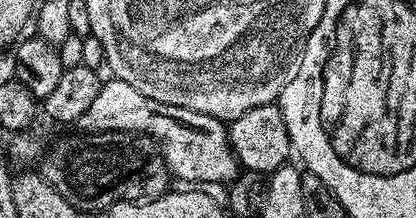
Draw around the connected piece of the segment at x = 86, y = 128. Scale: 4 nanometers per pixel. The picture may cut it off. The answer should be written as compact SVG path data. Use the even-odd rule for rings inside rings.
M118 79L110 80L104 80L100 84L92 105L81 114L81 119L77 125L82 132L106 133L114 131L116 133L141 133L152 137L163 153L168 169L180 181L188 183L198 183L200 181L205 183L217 183L218 181L230 183L239 176L241 166L235 159L235 152L231 150L231 141L227 137L228 126L224 122L209 115L201 115L197 111L189 111L185 107L157 103L153 99L141 95L141 91L137 91L137 87L133 87L129 83Z

